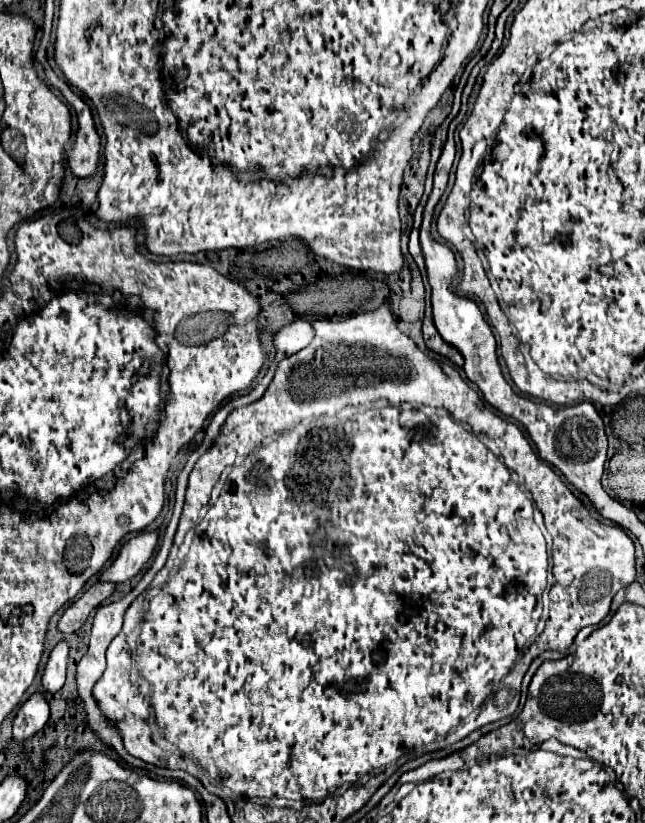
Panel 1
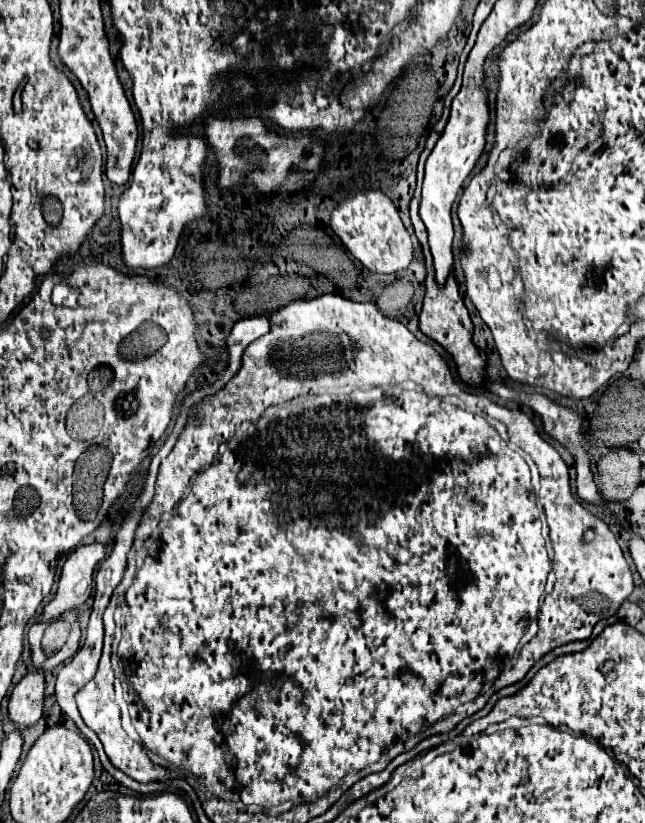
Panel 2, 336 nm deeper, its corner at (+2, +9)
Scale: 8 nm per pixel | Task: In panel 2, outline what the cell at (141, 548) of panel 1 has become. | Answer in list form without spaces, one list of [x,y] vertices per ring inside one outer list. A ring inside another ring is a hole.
[[[83,545],[77,547],[65,561],[59,577],[59,587],[55,597],[45,605],[41,619],[51,621],[67,611],[83,605],[93,589],[93,571],[97,563],[105,557],[105,545]]]

